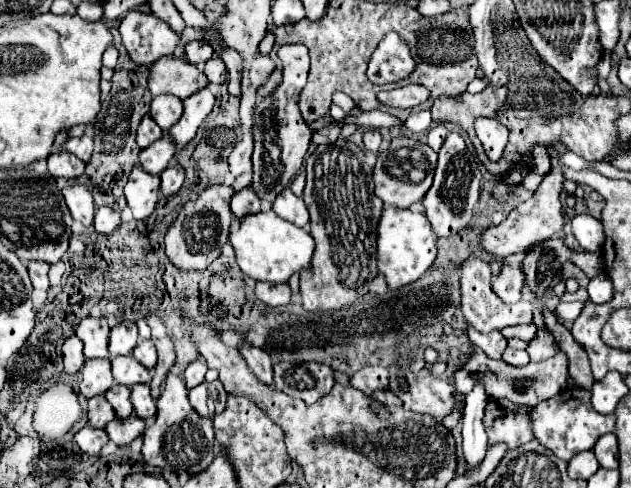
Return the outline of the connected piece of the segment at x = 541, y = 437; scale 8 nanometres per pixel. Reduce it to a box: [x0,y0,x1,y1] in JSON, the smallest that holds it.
[530,387,614,461]

